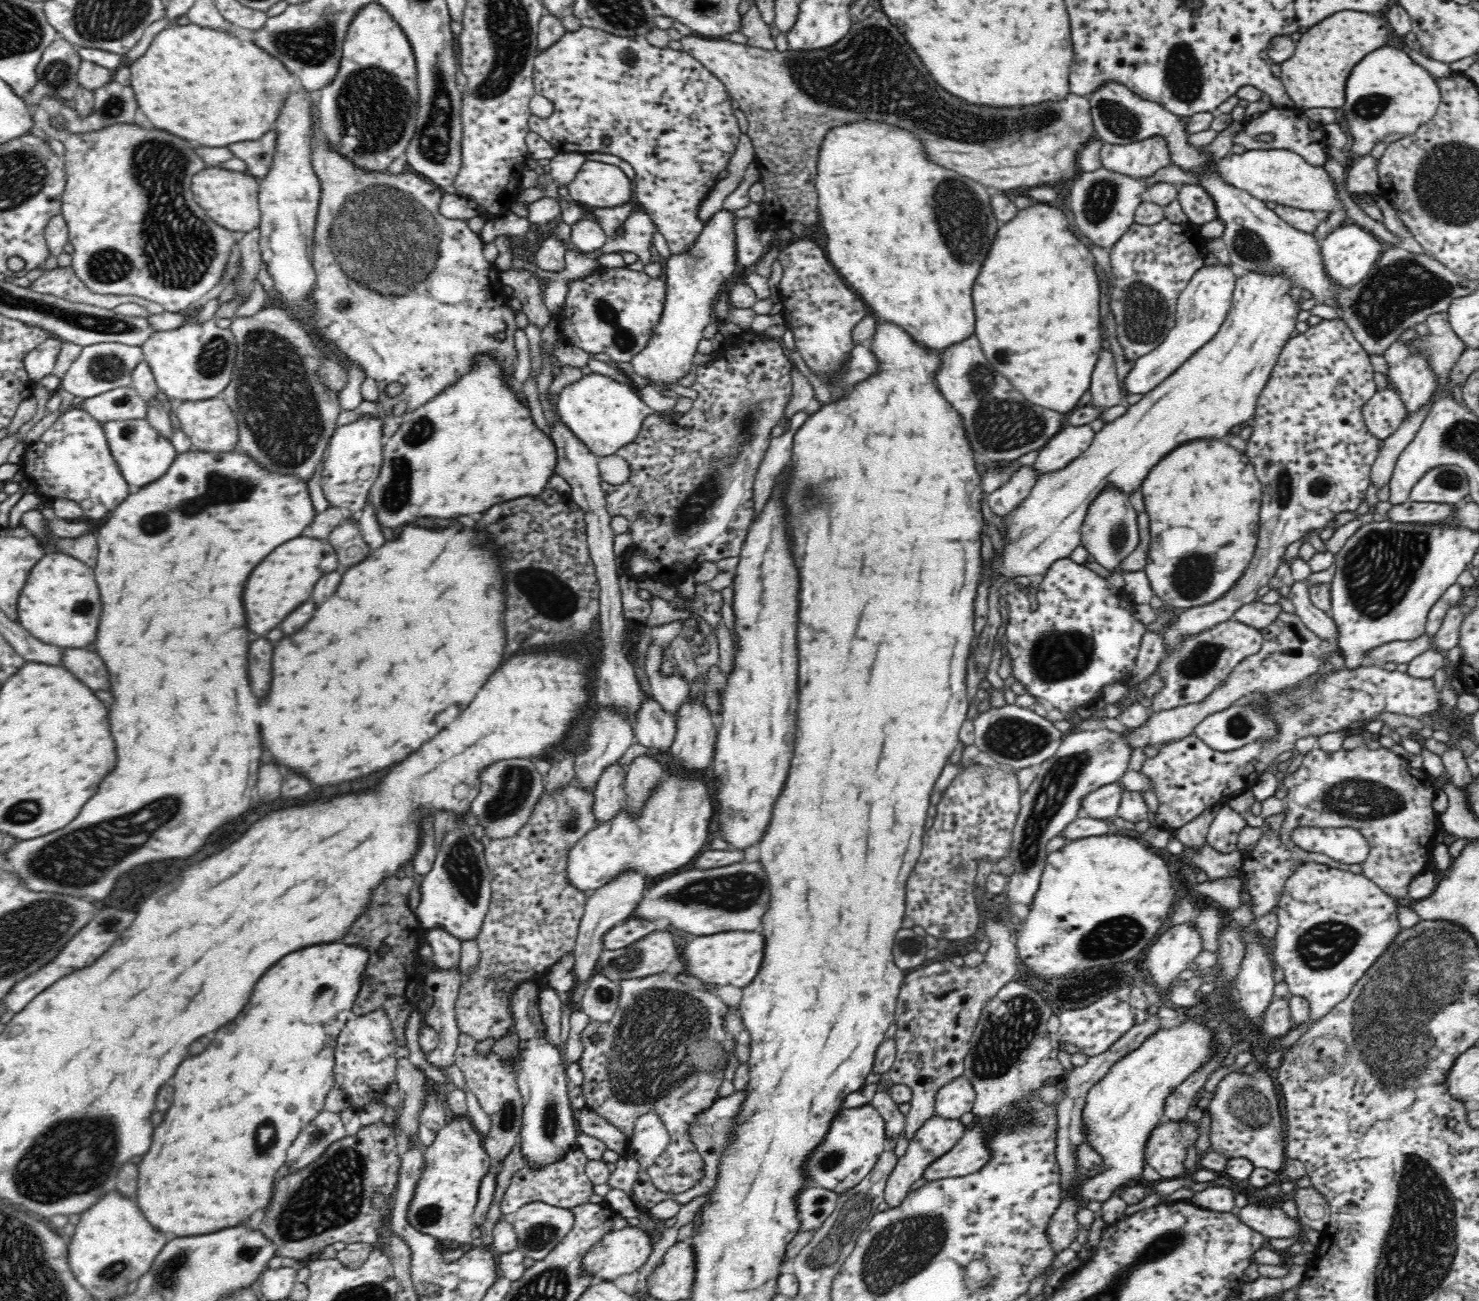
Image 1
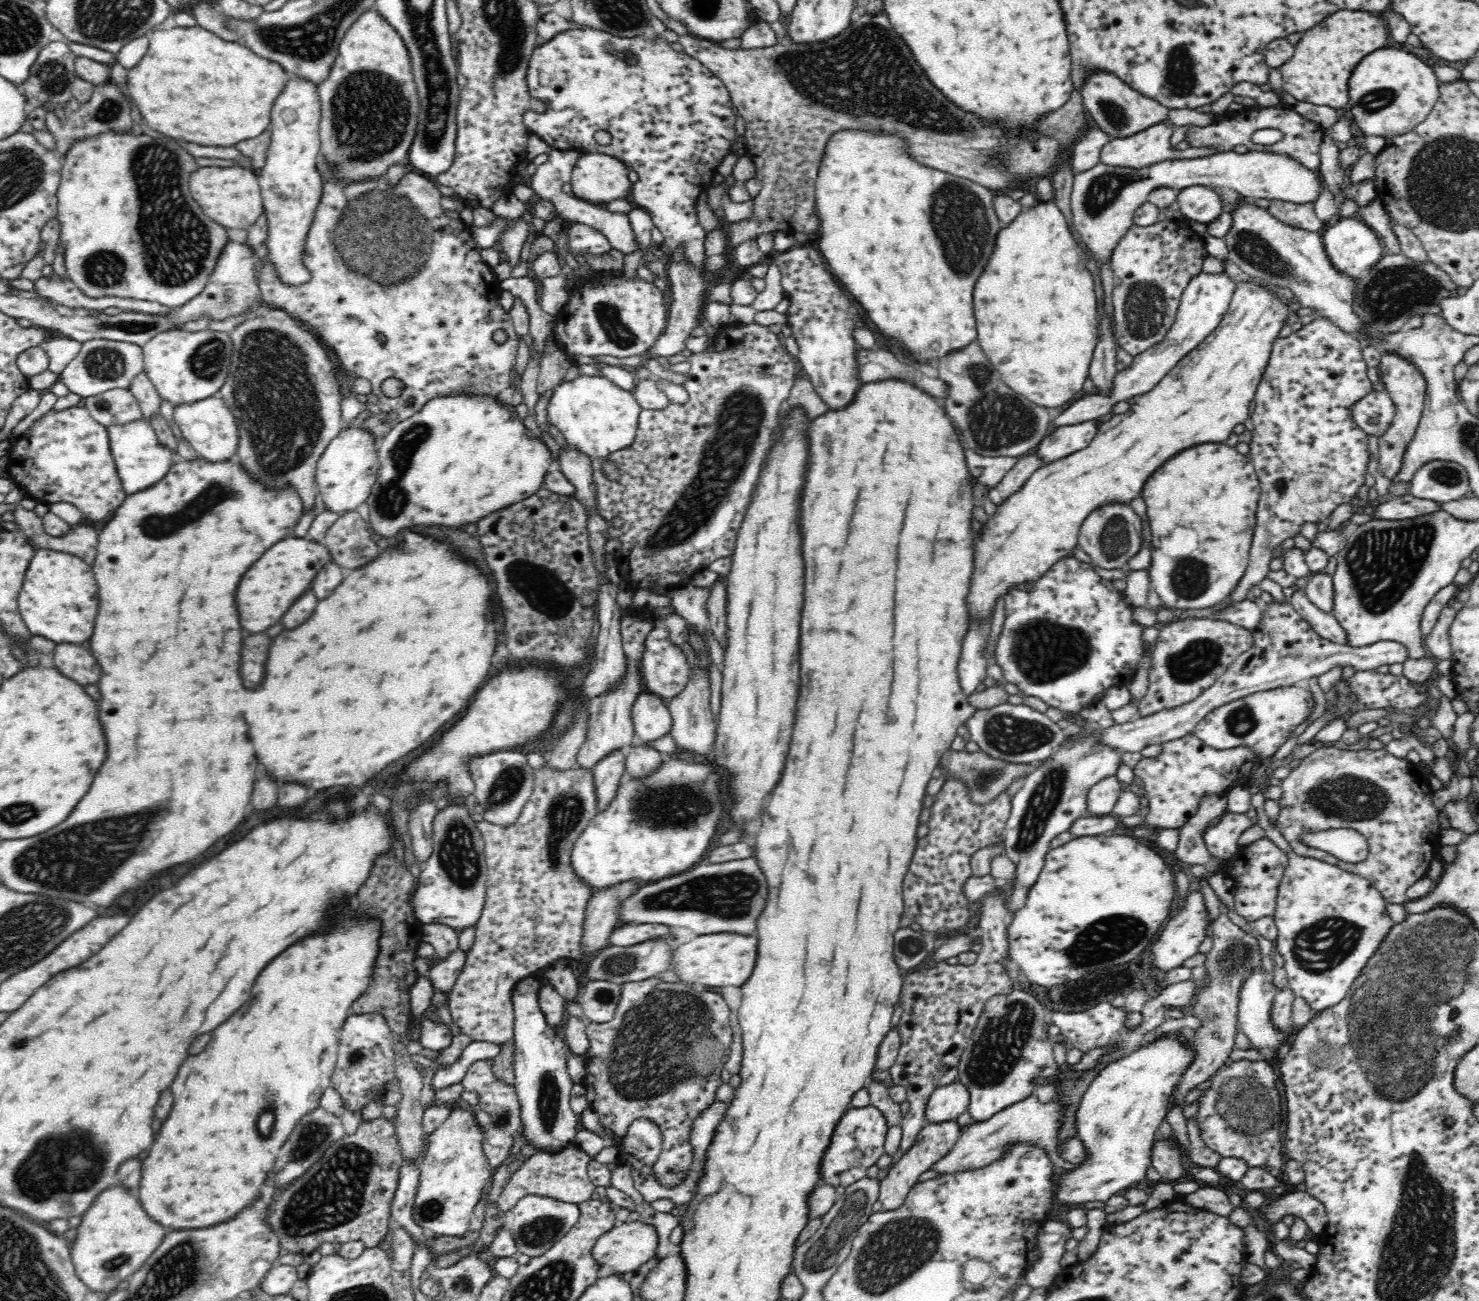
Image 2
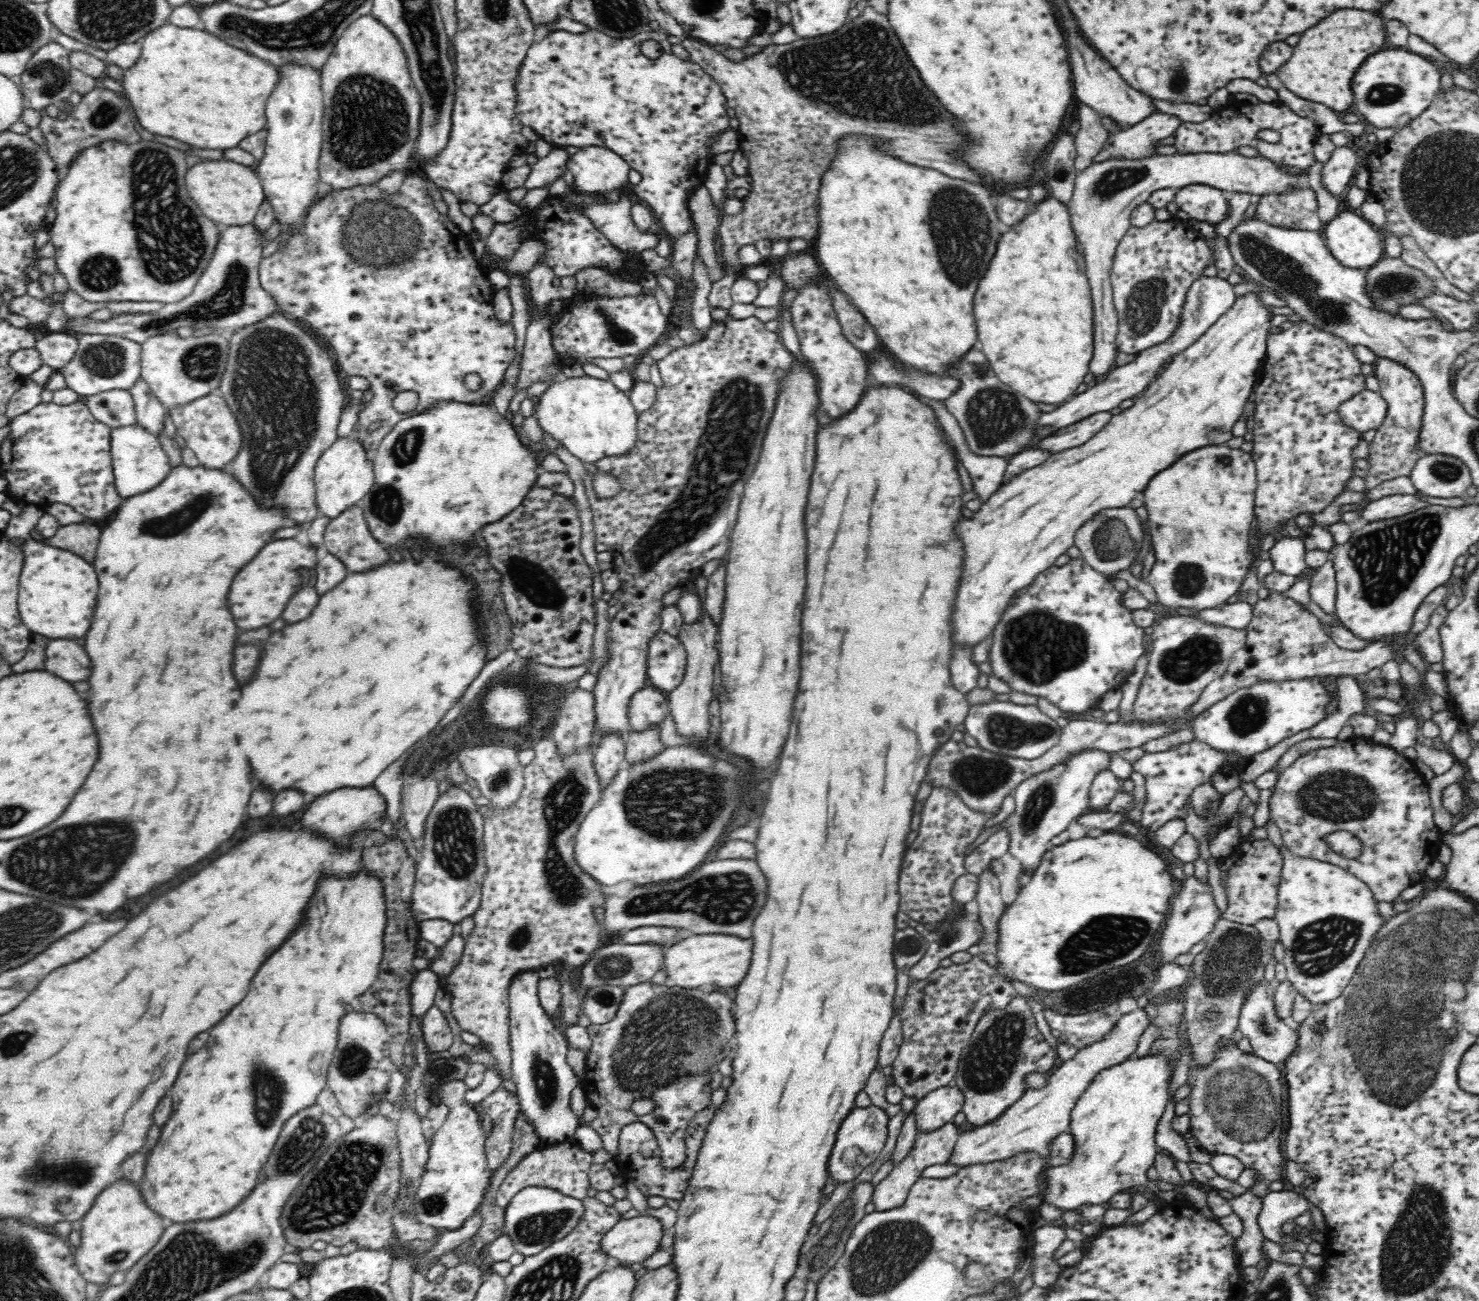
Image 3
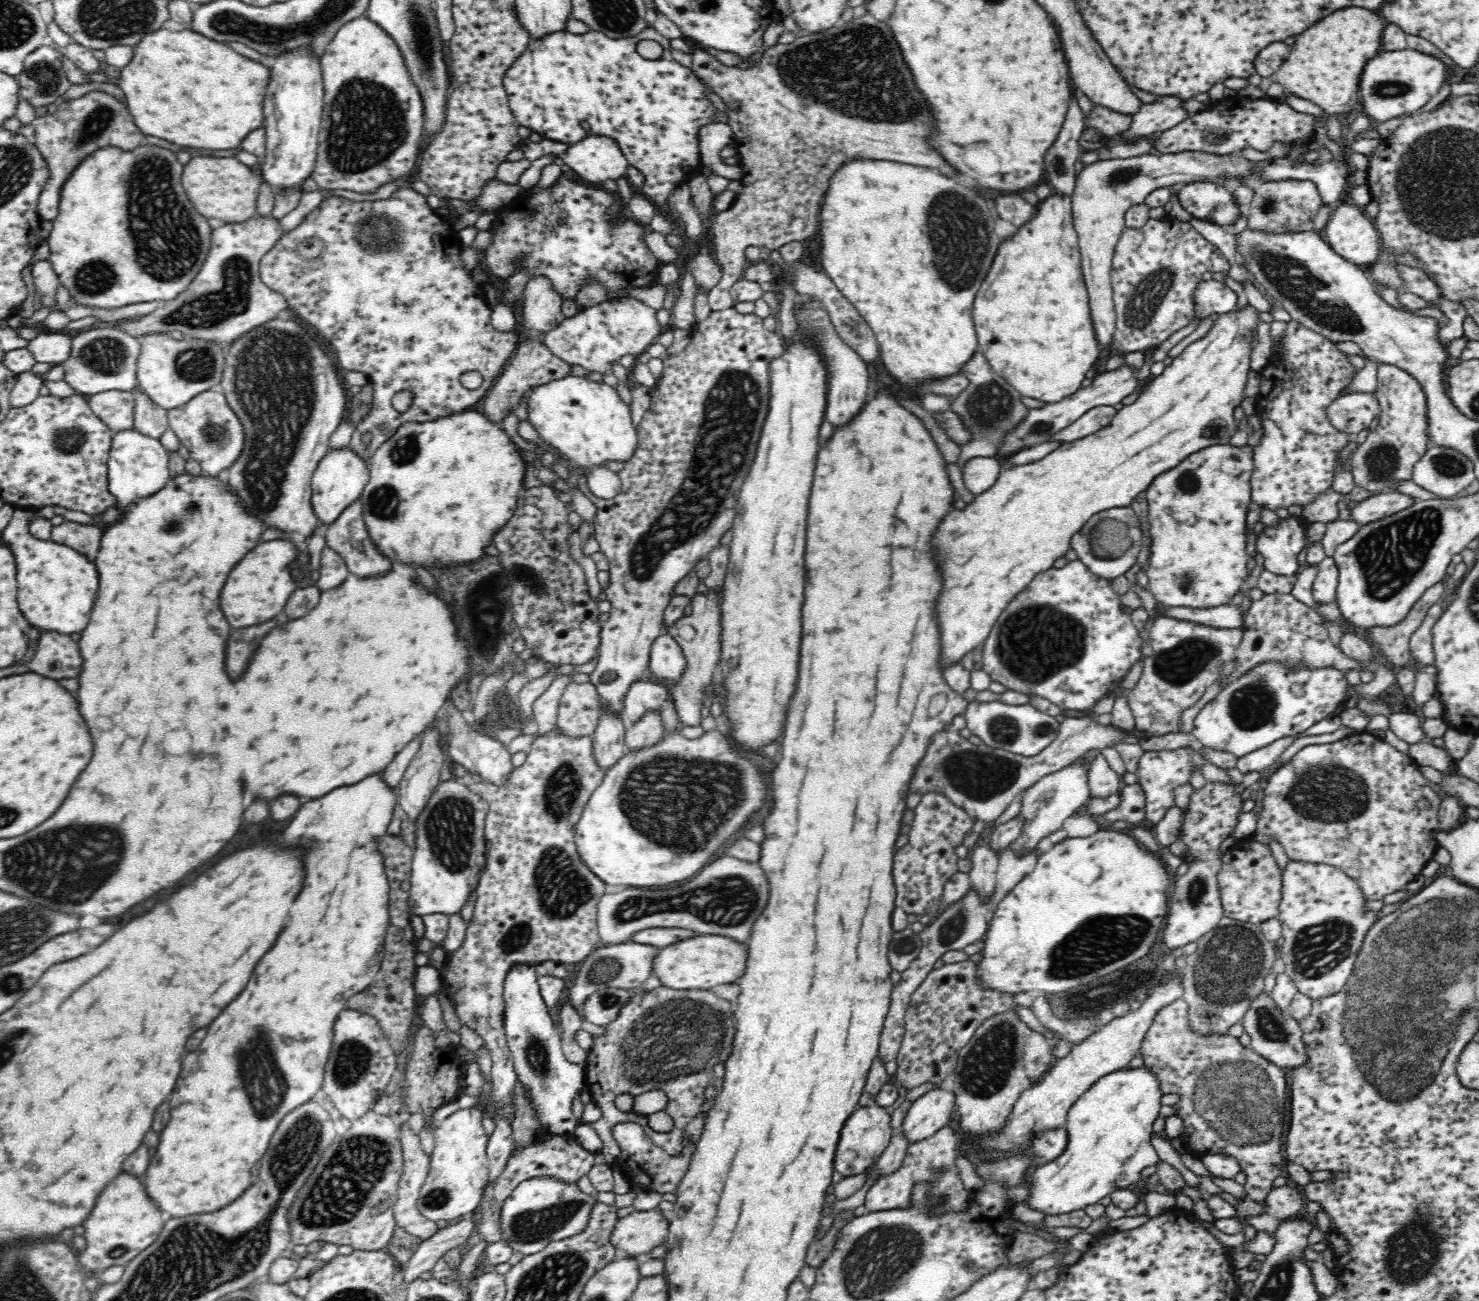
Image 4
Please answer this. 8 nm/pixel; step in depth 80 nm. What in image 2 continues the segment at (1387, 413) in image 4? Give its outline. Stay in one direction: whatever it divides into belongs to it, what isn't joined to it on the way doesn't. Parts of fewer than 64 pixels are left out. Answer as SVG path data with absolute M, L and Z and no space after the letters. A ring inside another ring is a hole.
M1389 350L1381 353L1381 363L1378 368L1381 375L1381 382L1384 383L1385 390L1389 392L1390 398L1396 405L1396 414L1391 427L1379 438L1380 459L1379 470L1388 479L1394 478L1394 474L1402 466L1402 456L1412 440L1414 432L1420 422L1426 402L1427 382L1419 368L1411 360L1394 354Z

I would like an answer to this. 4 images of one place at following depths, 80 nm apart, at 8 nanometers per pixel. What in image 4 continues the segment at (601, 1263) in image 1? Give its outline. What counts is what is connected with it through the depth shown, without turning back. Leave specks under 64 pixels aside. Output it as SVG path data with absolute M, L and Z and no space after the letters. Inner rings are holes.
M637 1211L618 1219L610 1236L610 1243L618 1256L640 1260L651 1250L665 1242L669 1234L669 1222L658 1211Z

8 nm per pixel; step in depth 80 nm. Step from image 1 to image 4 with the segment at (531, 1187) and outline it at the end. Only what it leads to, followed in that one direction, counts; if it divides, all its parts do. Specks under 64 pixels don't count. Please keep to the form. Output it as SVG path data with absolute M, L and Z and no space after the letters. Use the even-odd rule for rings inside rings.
M539 1134L539 1137L530 1146L516 1152L508 1160L506 1169L495 1180L494 1198L498 1203L503 1204L511 1192L523 1180L528 1180L530 1177L550 1177L550 1179L558 1179L566 1185L578 1186L579 1178L586 1175L595 1166L595 1155L580 1146L574 1134L564 1136Z

